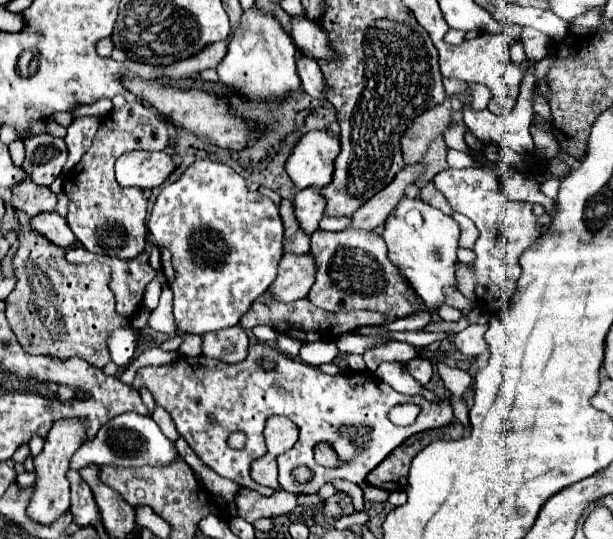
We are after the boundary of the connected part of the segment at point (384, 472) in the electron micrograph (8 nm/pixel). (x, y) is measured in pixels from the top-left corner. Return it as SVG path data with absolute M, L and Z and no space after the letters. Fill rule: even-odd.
M459 421L449 423L447 427L439 427L439 429L429 429L423 433L417 433L413 437L409 437L407 441L403 441L397 449L393 449L369 475L367 475L367 483L385 491L403 491L407 487L407 477L409 477L409 465L413 461L413 457L425 449L429 443L437 441L437 439L445 439L449 433L449 439L459 439L463 435L465 427Z

